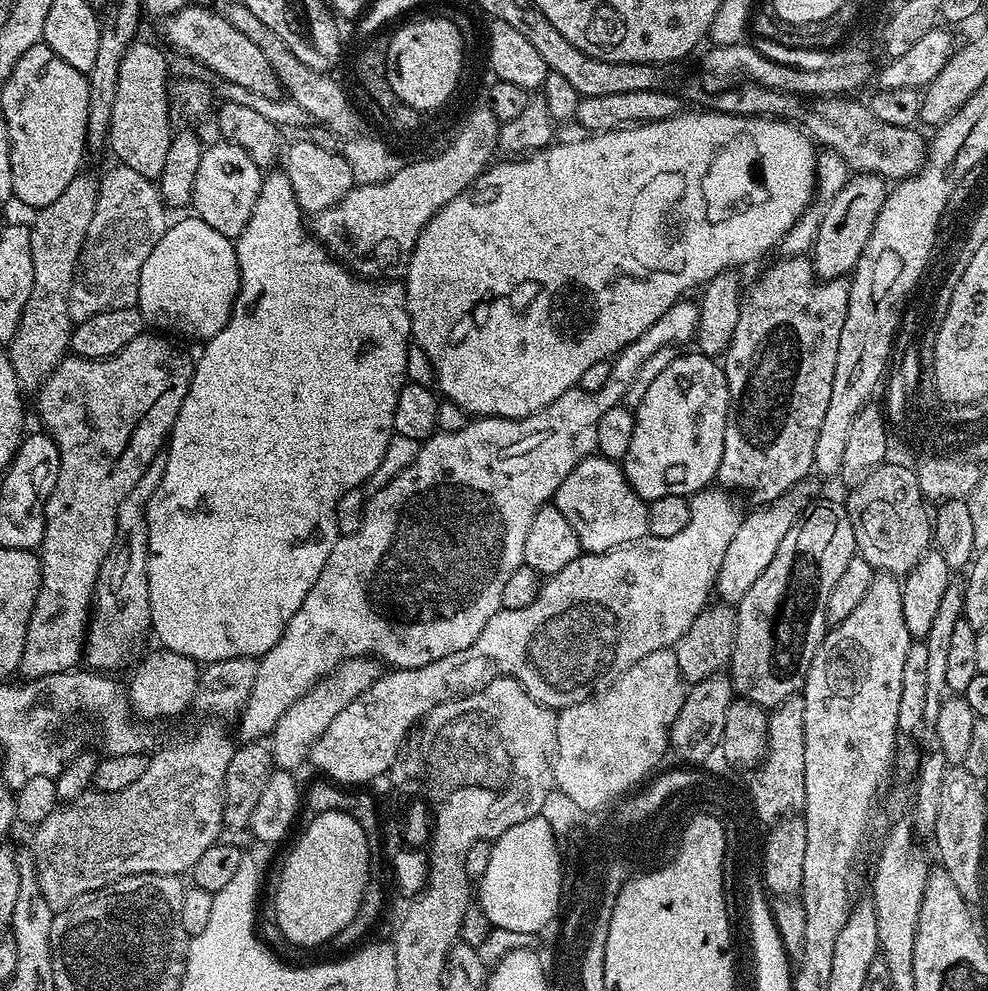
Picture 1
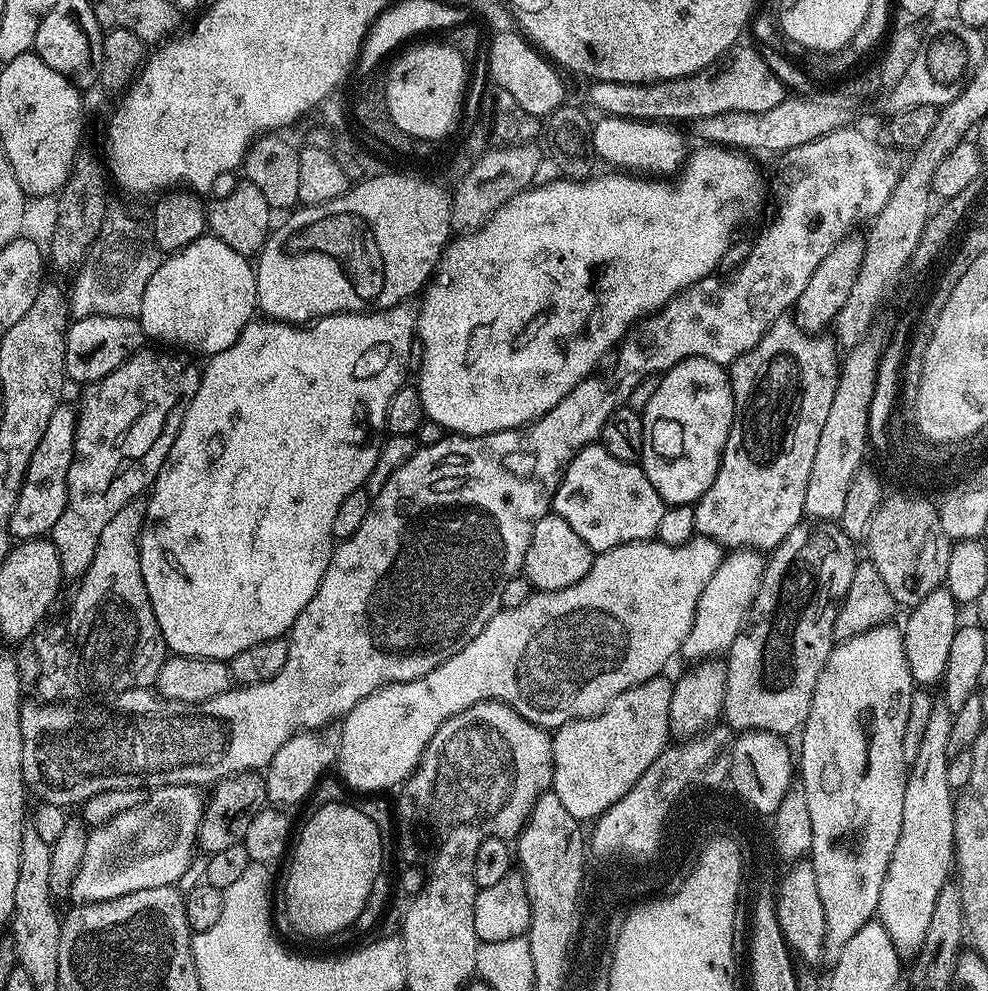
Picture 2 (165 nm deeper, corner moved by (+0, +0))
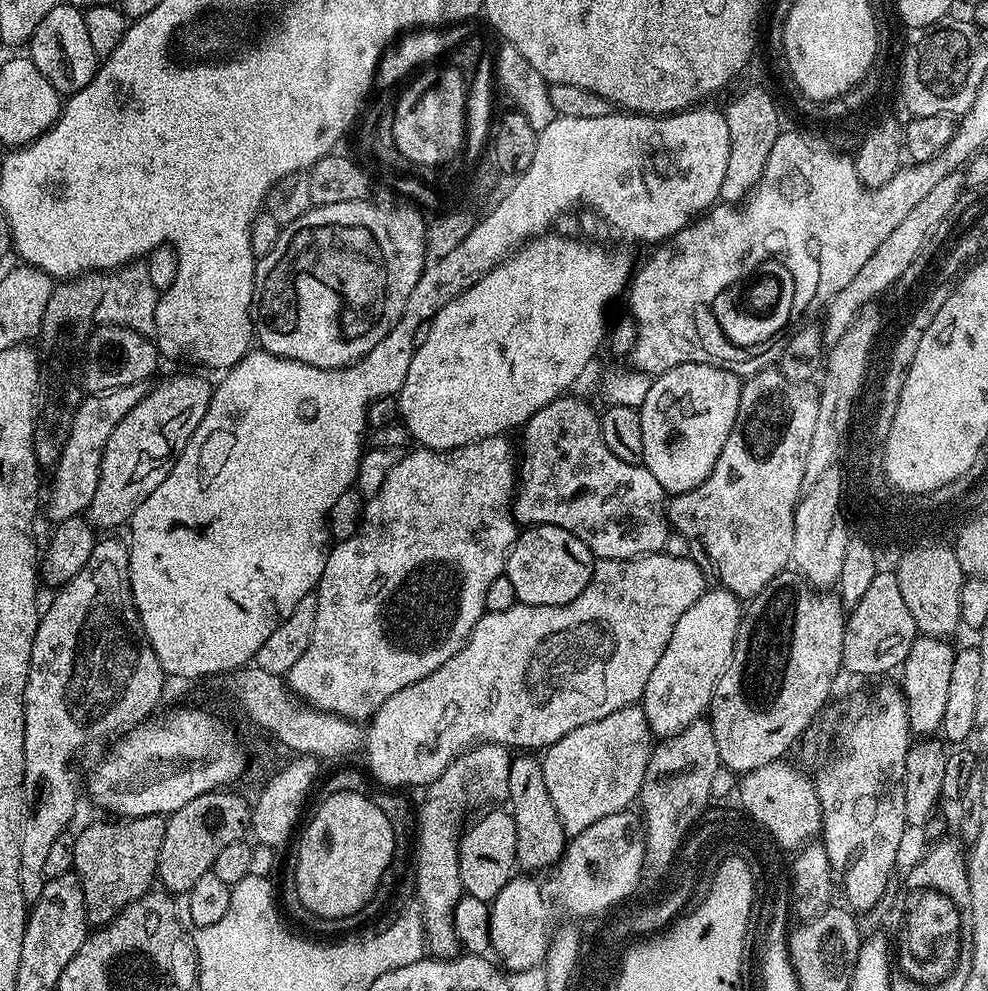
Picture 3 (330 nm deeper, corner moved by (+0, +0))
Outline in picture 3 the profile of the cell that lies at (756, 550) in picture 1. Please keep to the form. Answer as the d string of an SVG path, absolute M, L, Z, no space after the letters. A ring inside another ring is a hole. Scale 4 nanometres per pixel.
M723 586L715 587L705 590L698 602L694 602L694 606L690 606L690 610L678 618L678 626L674 626L674 634L670 634L670 642L666 642L666 650L662 650L662 658L658 658L654 674L650 674L650 682L646 682L642 707L653 737L673 736L686 730L690 722L703 717L709 711L712 695L722 674L732 661L732 652L736 648L736 637L740 635L742 623L742 600L735 592L729 592Z

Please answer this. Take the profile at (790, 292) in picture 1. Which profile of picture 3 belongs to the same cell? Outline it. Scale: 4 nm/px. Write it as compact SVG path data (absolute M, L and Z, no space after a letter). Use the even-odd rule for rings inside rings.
M769 366L755 376L747 377L740 389L738 418L714 470L704 484L694 490L673 495L667 501L668 523L675 531L687 536L708 555L720 575L719 583L741 598L751 598L789 567L794 546L794 514L805 491L804 471L814 425L818 419L820 398L817 389L808 382L784 377L779 367Z

